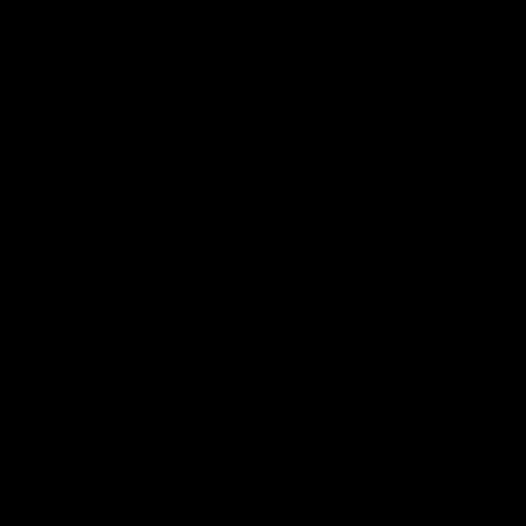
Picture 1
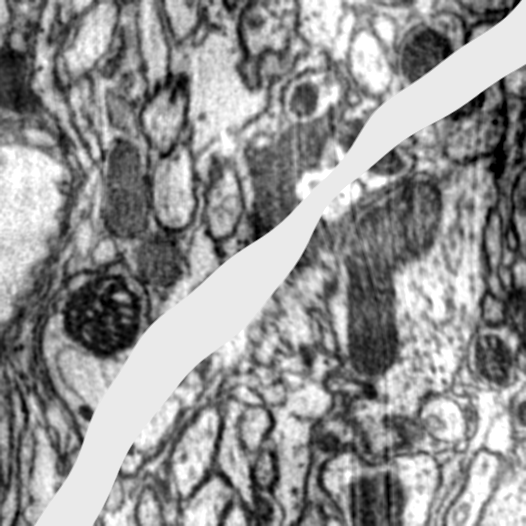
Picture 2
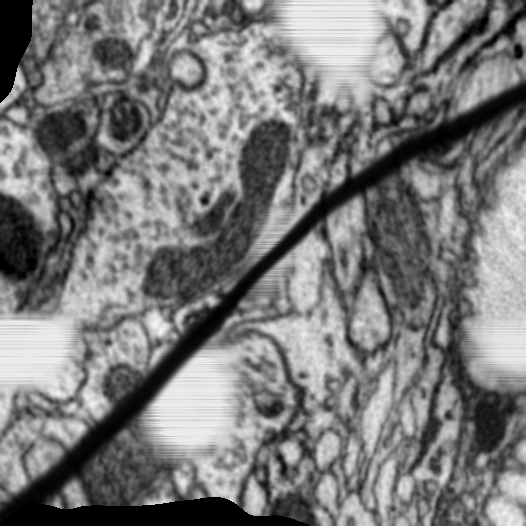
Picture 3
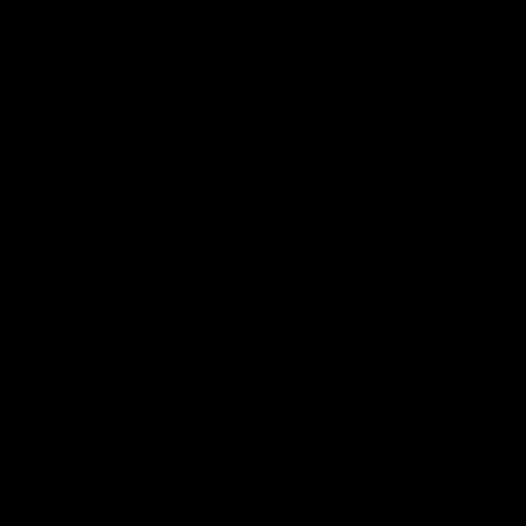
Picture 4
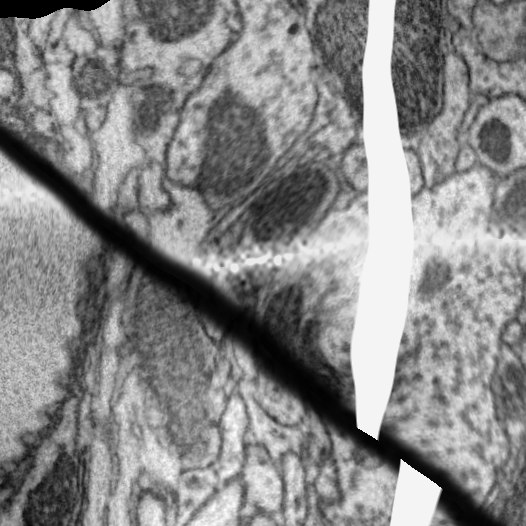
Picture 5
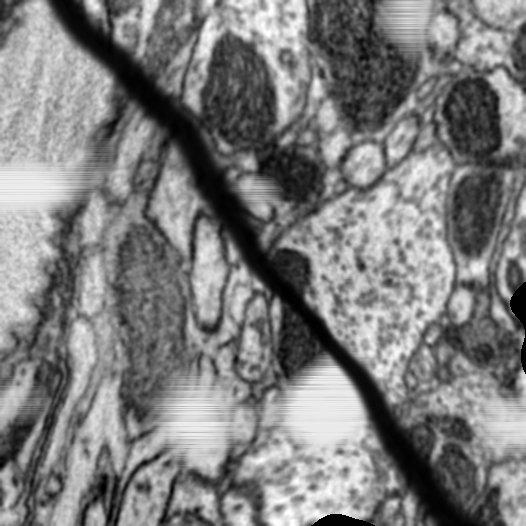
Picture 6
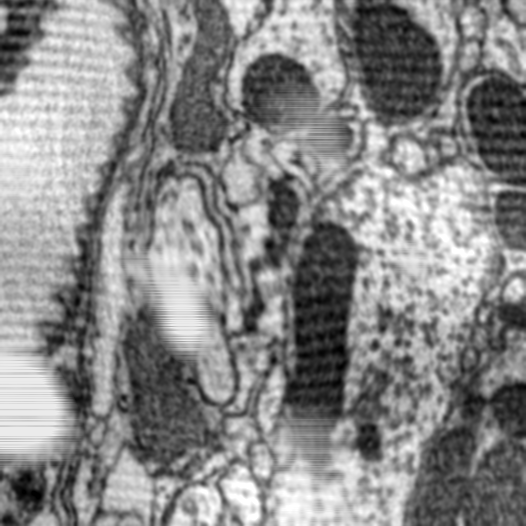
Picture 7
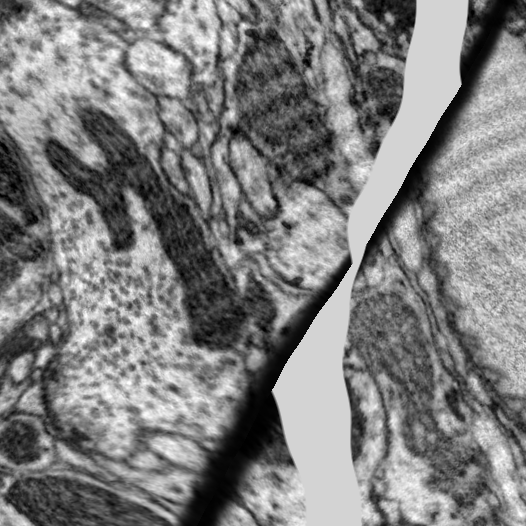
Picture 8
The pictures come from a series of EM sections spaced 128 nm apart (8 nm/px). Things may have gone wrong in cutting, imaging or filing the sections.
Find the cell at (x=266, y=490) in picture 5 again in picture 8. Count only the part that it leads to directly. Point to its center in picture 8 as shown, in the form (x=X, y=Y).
(x=161, y=71)

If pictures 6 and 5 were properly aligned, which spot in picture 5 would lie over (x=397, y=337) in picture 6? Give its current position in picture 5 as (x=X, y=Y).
(x=477, y=360)

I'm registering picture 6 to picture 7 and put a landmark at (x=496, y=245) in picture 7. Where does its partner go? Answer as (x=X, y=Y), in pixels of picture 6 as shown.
(x=448, y=260)

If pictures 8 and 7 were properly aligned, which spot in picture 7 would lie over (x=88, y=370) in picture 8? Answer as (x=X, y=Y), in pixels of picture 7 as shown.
(x=457, y=273)

